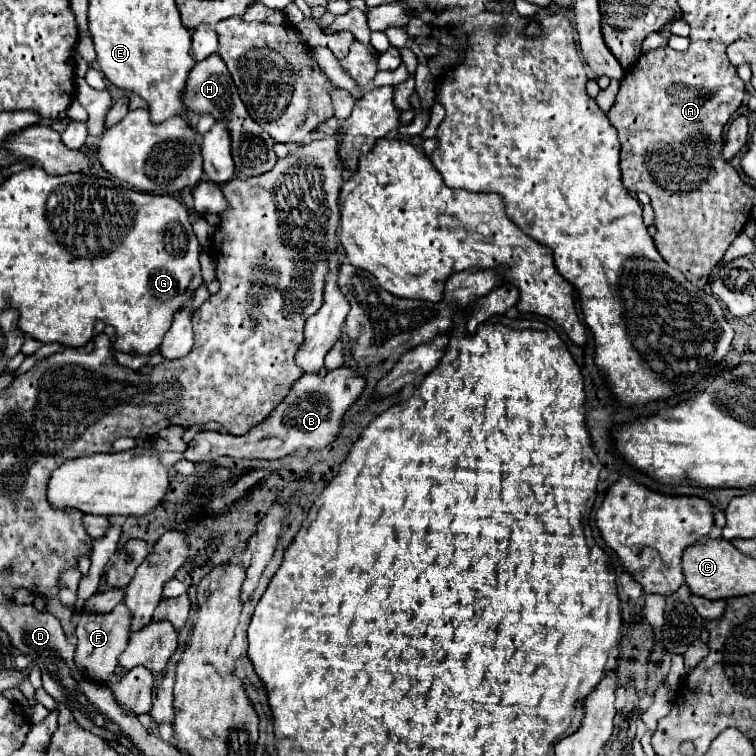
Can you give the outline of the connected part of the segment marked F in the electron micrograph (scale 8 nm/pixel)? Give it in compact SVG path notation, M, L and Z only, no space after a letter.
M120 602L110 614L80 616L80 622L76 626L76 636L78 636L76 664L80 664L90 678L96 678L98 682L108 682L118 664L118 656L122 654L128 642L130 624L132 624L132 614L124 602Z

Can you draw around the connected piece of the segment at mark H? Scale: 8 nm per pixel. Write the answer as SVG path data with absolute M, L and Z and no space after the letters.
M212 54L212 58L198 62L190 70L188 80L186 80L186 88L182 92L182 104L192 114L212 114L216 122L226 124L226 128L230 130L230 140L232 140L232 150L234 150L232 158L234 158L238 174L242 174L244 178L250 178L250 176L260 176L260 174L272 170L272 166L278 160L274 150L272 150L274 140L248 114L248 108L240 100L240 94L230 78L230 72L218 54Z

